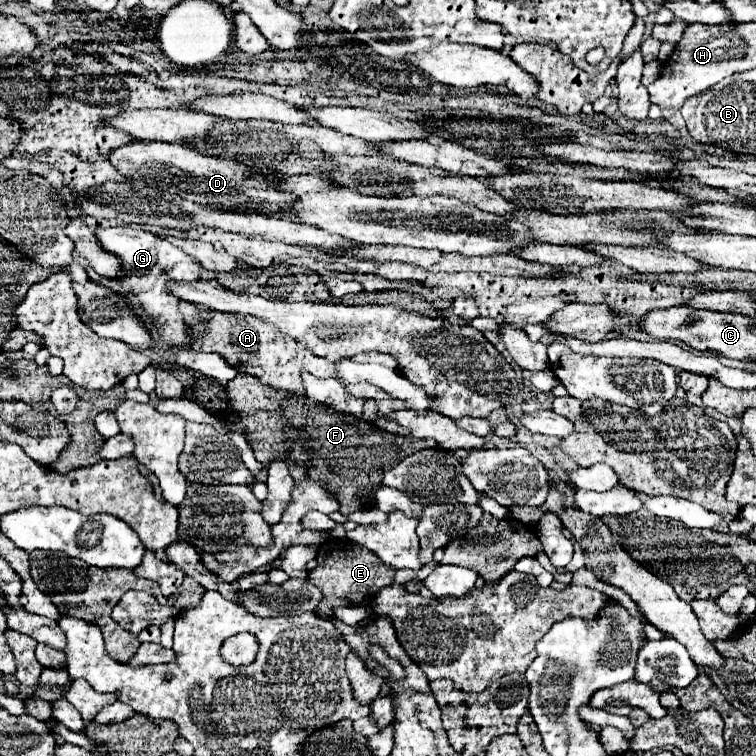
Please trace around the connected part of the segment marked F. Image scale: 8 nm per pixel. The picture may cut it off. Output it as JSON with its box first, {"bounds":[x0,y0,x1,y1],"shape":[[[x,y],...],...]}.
{"bounds":[226,373,436,514],"shape":[[[238,373],[226,385],[226,394],[230,408],[240,416],[242,428],[246,432],[246,440],[250,442],[254,450],[254,458],[268,466],[276,454],[286,454],[292,446],[290,434],[306,432],[310,450],[316,454],[312,462],[312,480],[320,480],[340,502],[342,514],[352,514],[364,506],[368,506],[368,500],[358,500],[356,494],[360,488],[378,488],[382,486],[382,474],[390,468],[394,468],[398,462],[402,462],[406,456],[424,450],[434,448],[436,442],[432,440],[416,440],[416,438],[404,438],[388,434],[364,420],[356,420],[350,414],[338,414],[326,406],[314,404],[310,398],[298,398],[280,394],[276,390],[270,390],[268,386],[260,384],[254,376]]]}

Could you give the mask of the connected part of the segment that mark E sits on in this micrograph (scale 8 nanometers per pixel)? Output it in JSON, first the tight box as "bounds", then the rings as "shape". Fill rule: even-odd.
{"bounds":[308,538,396,618],"shape":[[[328,538],[328,542],[324,542],[316,554],[316,562],[318,566],[308,574],[308,580],[318,586],[324,594],[324,600],[318,606],[318,614],[328,618],[332,616],[332,606],[340,604],[340,606],[350,606],[350,604],[372,604],[378,590],[388,586],[396,574],[396,570],[392,570],[390,566],[386,566],[384,562],[380,562],[380,558],[376,558],[376,554],[372,554],[370,550],[366,550],[364,546],[356,544],[356,542],[348,542],[344,540],[336,540],[336,538]]]}

